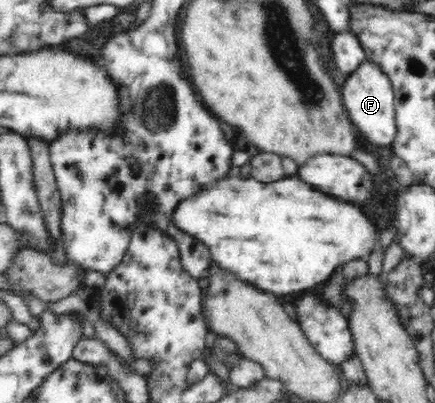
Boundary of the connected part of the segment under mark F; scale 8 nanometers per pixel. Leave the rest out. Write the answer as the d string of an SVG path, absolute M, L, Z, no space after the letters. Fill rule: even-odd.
M366 60L356 71L348 74L342 88L342 102L358 134L364 135L373 145L391 146L398 131L395 119L394 88L389 76L378 65Z

